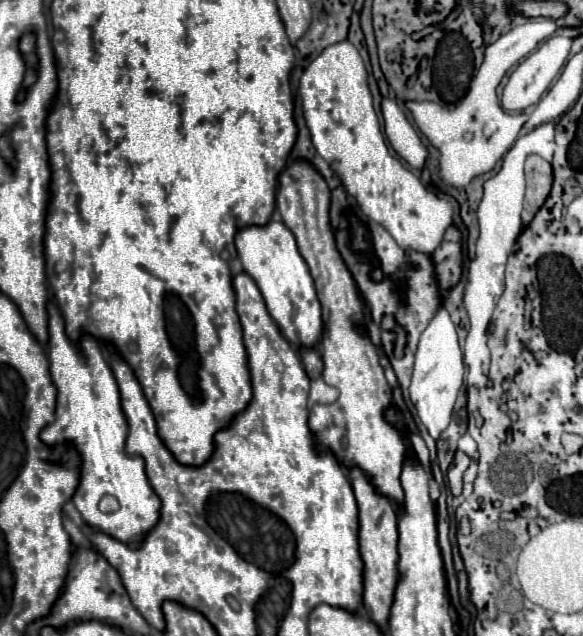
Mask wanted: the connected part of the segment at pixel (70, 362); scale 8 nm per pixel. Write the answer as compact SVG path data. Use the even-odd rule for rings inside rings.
M49 300L47 354L51 362L51 378L57 388L57 412L55 422L41 432L41 440L51 446L57 442L71 442L81 454L81 482L71 500L83 520L121 542L139 542L157 524L161 500L147 482L143 458L127 454L125 450L127 420L121 410L117 382L101 350L103 346L93 340L93 336L85 336L85 340L73 344L65 334L65 322L59 308ZM105 494L117 498L117 512L99 512L97 504Z

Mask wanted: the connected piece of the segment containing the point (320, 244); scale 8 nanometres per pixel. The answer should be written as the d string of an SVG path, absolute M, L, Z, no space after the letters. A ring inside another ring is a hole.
M295 160L279 174L277 210L281 212L285 226L297 238L299 252L311 268L323 310L325 334L319 344L325 364L323 380L339 390L339 398L333 404L317 404L311 408L309 426L319 450L333 452L345 468L359 466L381 494L403 504L399 474L407 452L407 440L383 418L385 410L393 406L393 392L379 364L377 348L367 334L357 330L359 324L365 324L363 304L357 296L353 276L335 246L329 224L329 196L327 182L307 160Z

